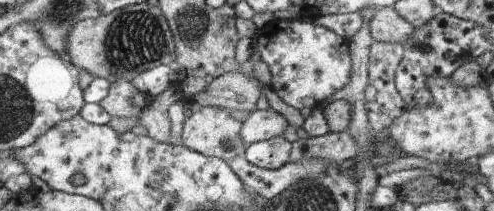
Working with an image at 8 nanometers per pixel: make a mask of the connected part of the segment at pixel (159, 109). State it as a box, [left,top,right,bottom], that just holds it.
[138,85,182,143]

